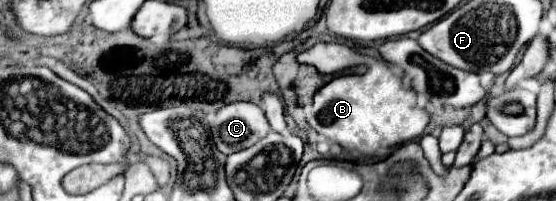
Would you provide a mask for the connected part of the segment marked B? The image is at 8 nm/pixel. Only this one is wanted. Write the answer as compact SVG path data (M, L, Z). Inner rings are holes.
M376 61L364 75L340 75L316 91L314 103L306 113L308 123L328 139L348 151L374 155L376 149L396 147L420 137L430 123L430 115L416 107L416 93L392 75L388 65ZM410 117L410 121L406 121Z

